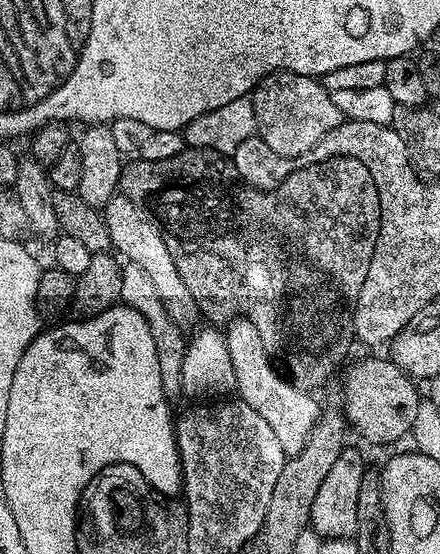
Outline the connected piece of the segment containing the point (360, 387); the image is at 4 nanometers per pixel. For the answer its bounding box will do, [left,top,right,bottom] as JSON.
[342,357,422,445]

